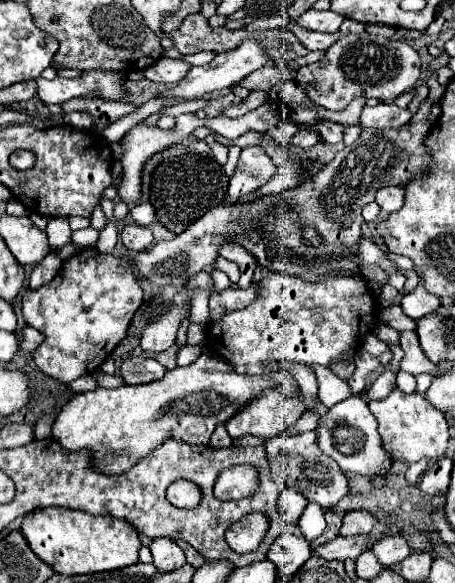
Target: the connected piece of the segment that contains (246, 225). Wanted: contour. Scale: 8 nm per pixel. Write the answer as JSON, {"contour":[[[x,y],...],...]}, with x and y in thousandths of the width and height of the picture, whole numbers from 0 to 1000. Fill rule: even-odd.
{"contour":[[[927,175],[905,206],[884,220],[796,220],[778,247],[743,261],[699,302],[686,302],[646,329],[624,326],[611,336],[567,340],[549,350],[466,357],[382,412],[347,415],[325,429],[303,432],[295,439],[303,477],[316,477],[338,491],[400,491],[422,470],[466,460],[479,443],[479,422],[492,415],[523,415],[563,439],[571,456],[602,460],[620,470],[664,473],[668,480],[695,480],[703,470],[734,463],[787,463],[774,432],[791,412],[791,384],[782,384],[782,377],[796,377],[796,357],[822,346],[835,322],[897,319],[901,309],[945,292],[949,271],[932,247],[954,213],[945,185],[945,175]],[[659,381],[690,384],[708,401],[712,419],[699,429],[673,425],[659,405],[651,405]]]}

